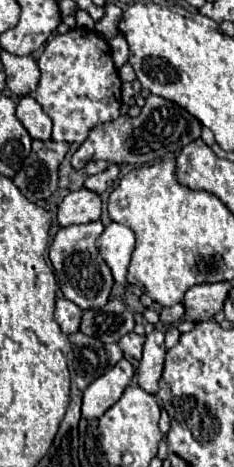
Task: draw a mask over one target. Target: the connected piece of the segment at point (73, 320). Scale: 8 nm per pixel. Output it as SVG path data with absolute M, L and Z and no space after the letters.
M61 297L57 299L57 307L55 307L55 321L59 323L61 331L65 335L71 335L71 333L77 333L79 331L79 323L81 323L81 315L83 311L71 303L69 299Z

